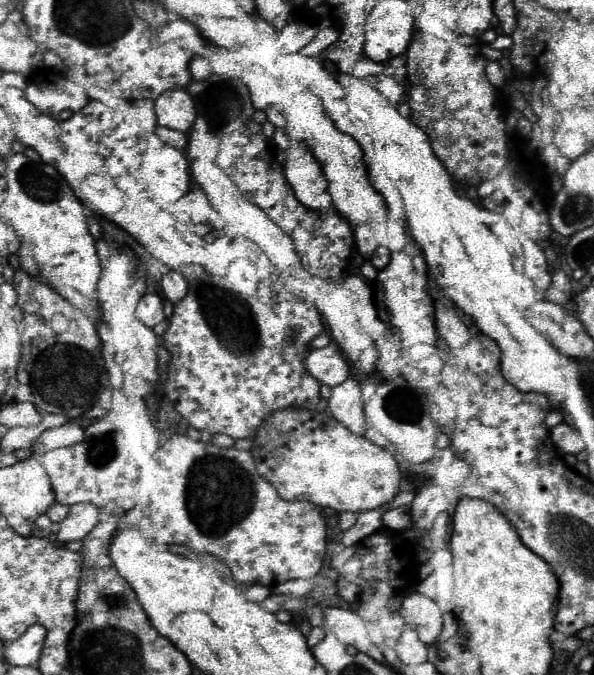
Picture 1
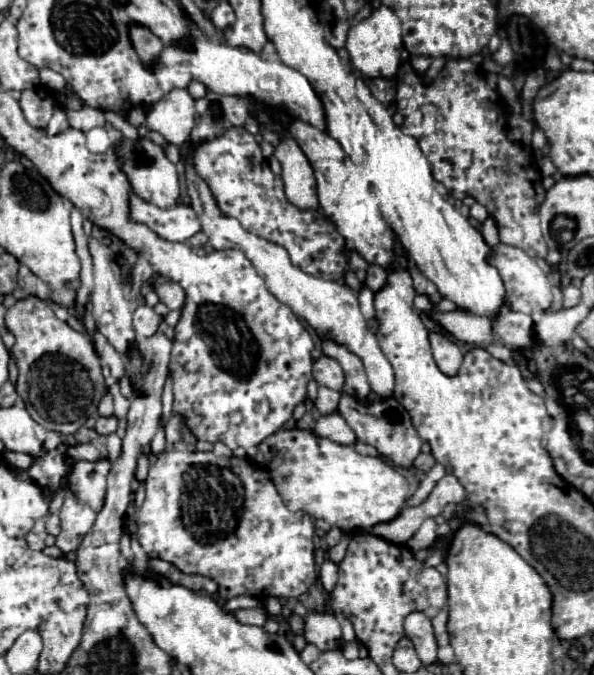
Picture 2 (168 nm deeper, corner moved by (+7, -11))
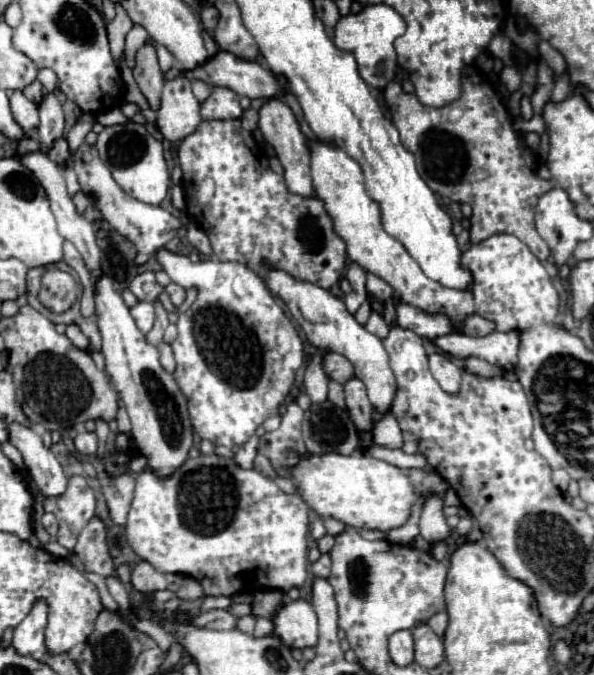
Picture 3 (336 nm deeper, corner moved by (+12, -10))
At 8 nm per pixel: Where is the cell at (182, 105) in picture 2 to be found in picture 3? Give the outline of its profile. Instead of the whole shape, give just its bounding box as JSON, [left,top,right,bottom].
[156,78,200,142]

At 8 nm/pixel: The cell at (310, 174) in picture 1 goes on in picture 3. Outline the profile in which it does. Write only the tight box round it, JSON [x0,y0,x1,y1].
[258,98,312,196]

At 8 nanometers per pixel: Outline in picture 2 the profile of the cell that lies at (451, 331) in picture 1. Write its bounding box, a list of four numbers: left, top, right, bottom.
[429,333,463,375]

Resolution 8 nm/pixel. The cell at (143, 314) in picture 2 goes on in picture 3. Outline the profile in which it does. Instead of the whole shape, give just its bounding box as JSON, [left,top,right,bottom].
[130,302,154,332]

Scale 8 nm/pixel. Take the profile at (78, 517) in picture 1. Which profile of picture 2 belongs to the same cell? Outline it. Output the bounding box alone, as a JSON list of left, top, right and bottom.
[57,495,97,553]

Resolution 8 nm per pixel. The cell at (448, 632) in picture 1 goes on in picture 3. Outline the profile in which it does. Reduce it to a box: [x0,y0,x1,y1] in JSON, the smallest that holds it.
[428,612,448,636]

